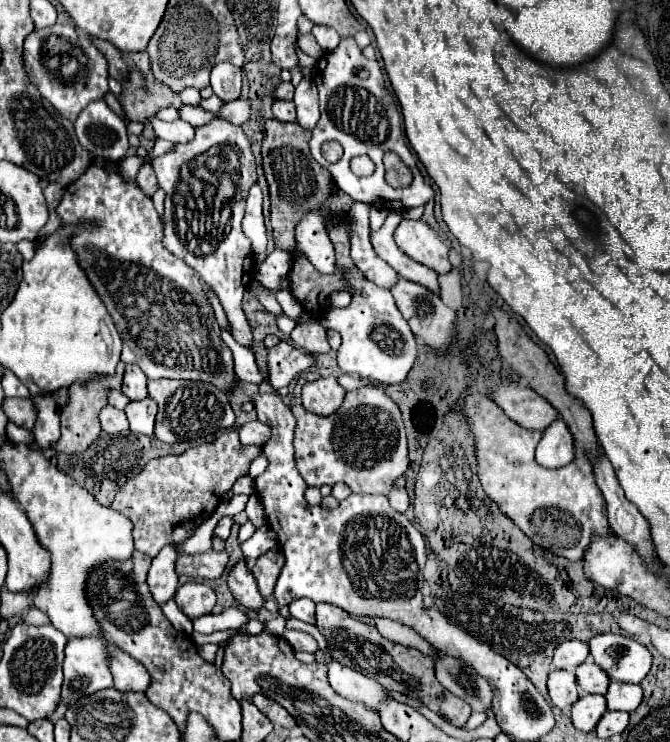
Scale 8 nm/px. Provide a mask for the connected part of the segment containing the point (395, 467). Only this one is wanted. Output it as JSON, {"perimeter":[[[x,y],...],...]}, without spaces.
{"perimeter":[[[363,387],[357,391],[347,391],[343,405],[329,417],[309,413],[303,405],[291,407],[293,415],[297,417],[297,431],[295,431],[295,461],[301,477],[309,487],[321,485],[335,485],[339,481],[349,483],[353,493],[383,493],[389,497],[389,503],[395,511],[405,513],[409,509],[409,495],[404,487],[393,487],[395,477],[403,475],[409,467],[407,457],[407,437],[401,419],[399,407],[385,395],[379,387]]]}

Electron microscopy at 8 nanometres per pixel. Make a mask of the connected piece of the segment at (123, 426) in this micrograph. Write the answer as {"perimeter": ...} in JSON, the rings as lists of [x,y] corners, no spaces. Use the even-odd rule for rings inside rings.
{"perimeter":[[[111,405],[103,407],[103,411],[99,413],[99,423],[101,423],[101,429],[109,435],[121,435],[129,429],[129,421],[125,417],[125,411],[119,411]]]}

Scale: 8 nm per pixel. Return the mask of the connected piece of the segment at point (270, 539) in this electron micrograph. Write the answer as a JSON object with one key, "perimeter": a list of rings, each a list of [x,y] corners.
{"perimeter":[[[259,527],[259,529],[253,533],[253,537],[241,545],[241,551],[243,551],[243,557],[245,557],[247,561],[251,561],[251,559],[261,557],[261,555],[267,553],[269,549],[273,549],[275,545],[277,545],[277,535],[275,535],[275,531],[273,531],[271,527]]]}

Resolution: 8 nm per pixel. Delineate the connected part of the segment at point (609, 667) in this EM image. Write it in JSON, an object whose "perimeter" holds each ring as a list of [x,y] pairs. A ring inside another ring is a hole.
{"perimeter":[[[595,635],[589,641],[589,651],[593,661],[615,681],[641,683],[651,669],[649,649],[625,635]]]}

